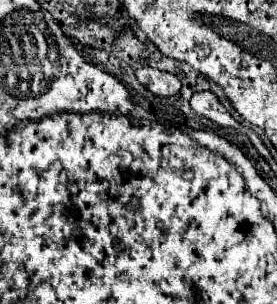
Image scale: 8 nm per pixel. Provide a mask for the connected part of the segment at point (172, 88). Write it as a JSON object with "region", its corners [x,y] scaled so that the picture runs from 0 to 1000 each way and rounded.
{"region":[[[513,220],[491,234],[498,266],[570,319],[614,319],[650,299],[650,266],[635,247],[549,220]]]}

